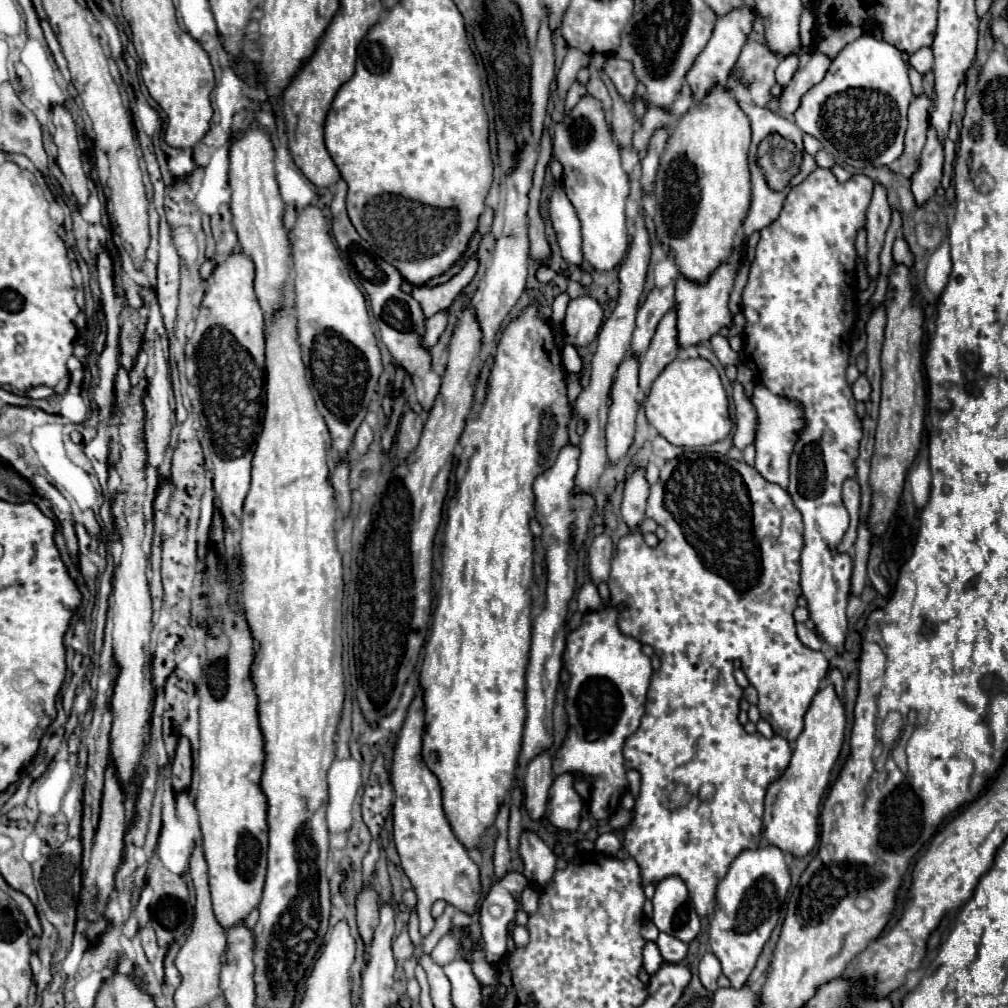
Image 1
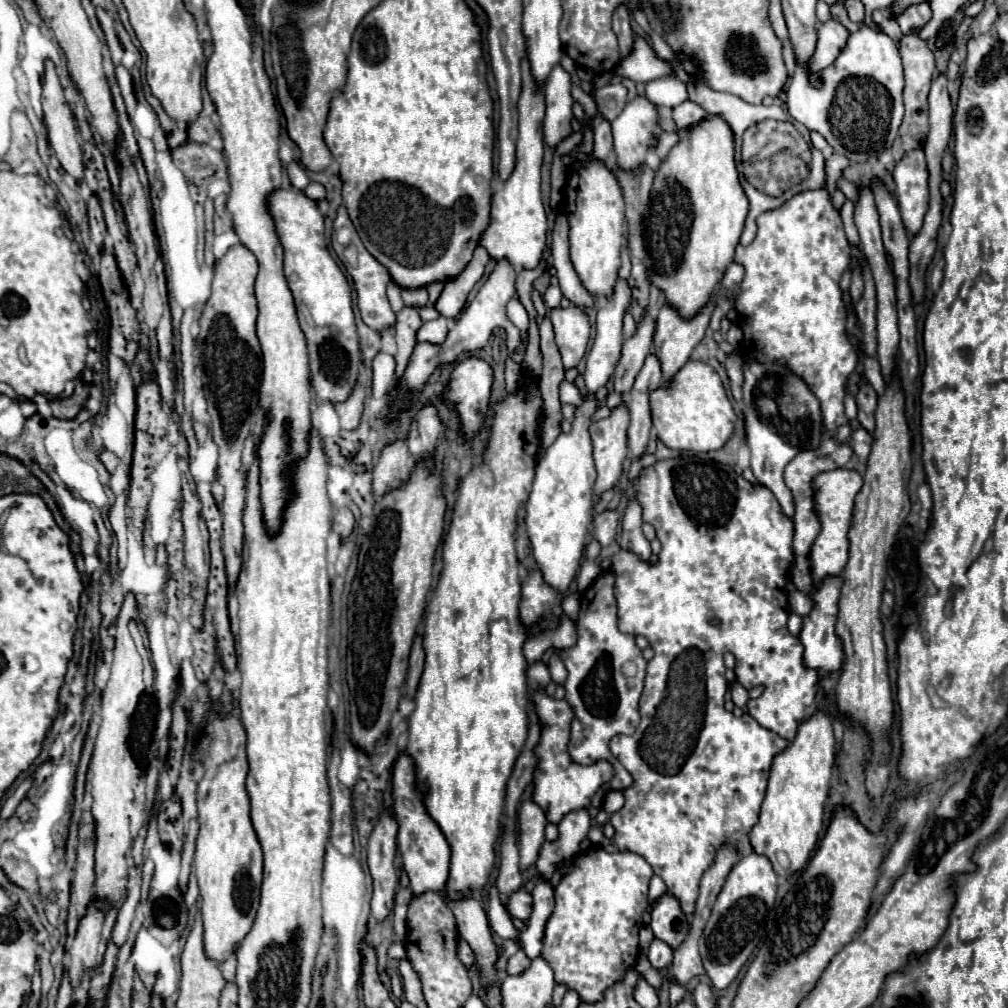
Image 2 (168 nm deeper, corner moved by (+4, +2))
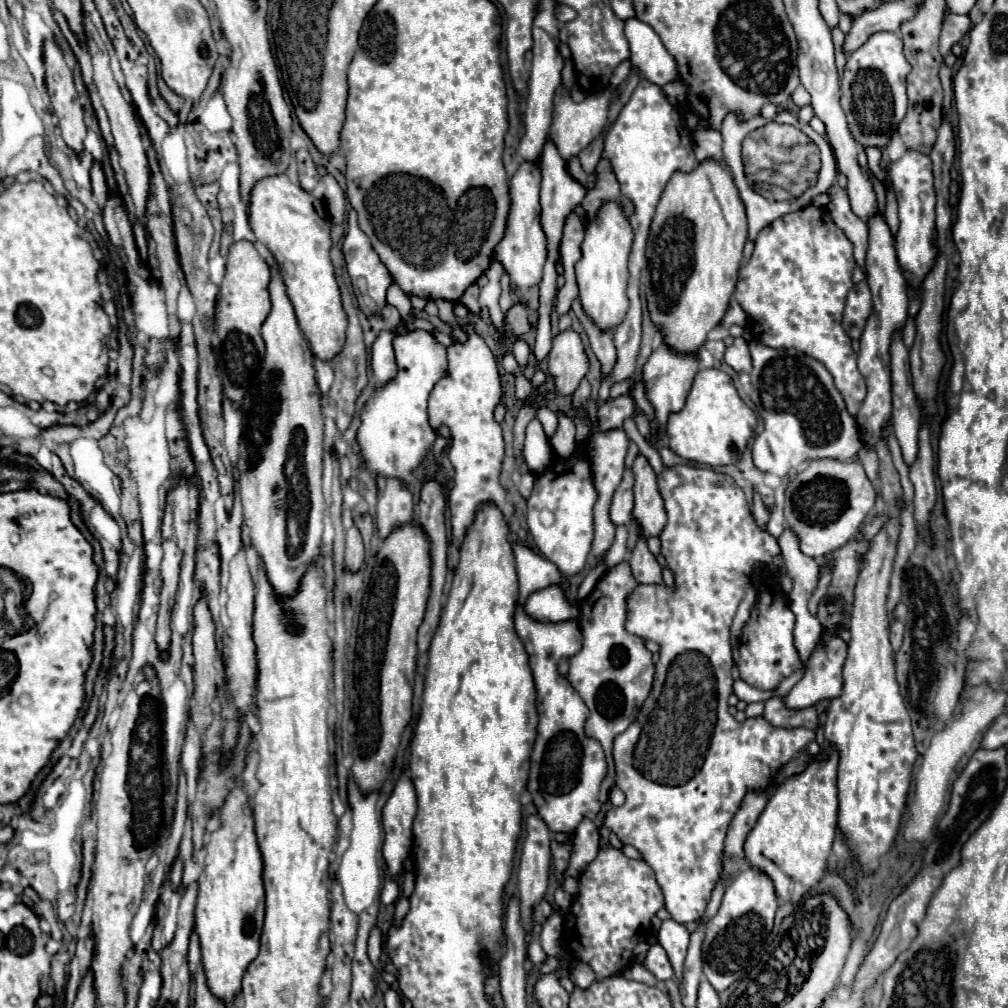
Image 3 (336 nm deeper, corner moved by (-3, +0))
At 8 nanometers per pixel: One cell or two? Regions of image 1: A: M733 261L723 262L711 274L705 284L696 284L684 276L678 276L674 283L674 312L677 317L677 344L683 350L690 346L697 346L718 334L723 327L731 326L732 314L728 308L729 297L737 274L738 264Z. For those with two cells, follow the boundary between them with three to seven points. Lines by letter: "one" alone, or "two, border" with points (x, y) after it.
A: one

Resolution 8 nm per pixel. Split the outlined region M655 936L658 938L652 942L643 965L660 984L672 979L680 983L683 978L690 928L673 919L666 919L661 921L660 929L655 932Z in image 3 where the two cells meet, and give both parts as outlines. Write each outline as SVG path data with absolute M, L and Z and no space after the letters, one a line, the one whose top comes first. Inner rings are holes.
M673 919L661 921L660 929L655 932L655 941L664 948L668 961L674 969L674 981L680 983L683 978L683 965L686 959L690 938L690 928Z
M656 941L652 942L647 951L643 965L656 977L658 983L663 984L674 978L674 969L668 961L666 951Z

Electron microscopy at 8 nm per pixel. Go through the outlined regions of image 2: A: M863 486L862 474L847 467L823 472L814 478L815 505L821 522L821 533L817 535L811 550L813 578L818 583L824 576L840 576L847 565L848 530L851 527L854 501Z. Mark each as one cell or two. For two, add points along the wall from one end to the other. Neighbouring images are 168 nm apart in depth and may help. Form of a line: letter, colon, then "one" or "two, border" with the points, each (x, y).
A: one

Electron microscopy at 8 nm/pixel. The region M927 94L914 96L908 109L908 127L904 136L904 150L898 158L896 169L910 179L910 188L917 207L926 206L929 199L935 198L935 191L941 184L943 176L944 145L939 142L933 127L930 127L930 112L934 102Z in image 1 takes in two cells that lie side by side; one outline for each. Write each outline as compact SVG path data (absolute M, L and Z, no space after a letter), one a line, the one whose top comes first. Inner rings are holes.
M927 94L914 96L908 109L908 127L904 136L904 150L898 158L896 169L910 179L918 169L918 161L925 147L928 128L930 128L930 112L934 102Z
M933 127L928 128L925 147L918 161L918 169L910 177L910 188L917 207L926 206L929 199L935 198L935 191L943 176L944 145L939 142Z

